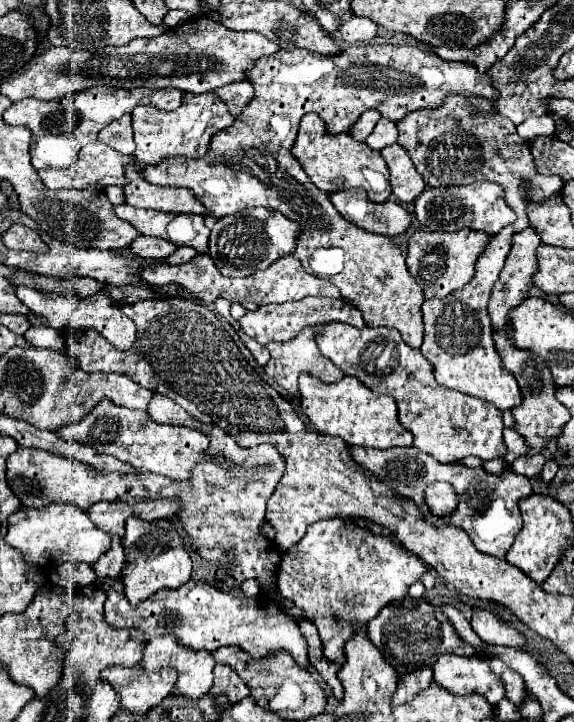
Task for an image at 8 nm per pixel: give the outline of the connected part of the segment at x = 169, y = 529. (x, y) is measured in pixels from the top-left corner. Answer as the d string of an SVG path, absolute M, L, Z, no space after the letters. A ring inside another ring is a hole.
M128 518L124 532L124 552L128 554L128 564L122 574L126 598L132 604L142 602L144 598L156 594L162 588L178 588L190 580L192 560L184 546L184 540L176 532L176 526L168 520L144 522L138 518Z

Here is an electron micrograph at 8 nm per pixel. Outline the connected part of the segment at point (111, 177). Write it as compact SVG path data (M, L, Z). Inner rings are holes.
M92 142L88 146L84 146L76 158L76 162L70 168L58 170L58 168L48 168L48 170L38 170L40 180L52 188L52 190L60 190L60 188L80 188L80 190L104 190L106 186L126 186L126 176L124 176L124 166L132 164L134 158L130 154L120 154L114 148L110 148L108 144L102 142Z

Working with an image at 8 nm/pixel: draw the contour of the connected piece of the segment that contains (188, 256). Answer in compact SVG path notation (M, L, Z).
M180 246L176 250L176 254L170 254L166 258L168 264L182 264L182 262L190 262L196 256L196 250L188 250L188 246Z

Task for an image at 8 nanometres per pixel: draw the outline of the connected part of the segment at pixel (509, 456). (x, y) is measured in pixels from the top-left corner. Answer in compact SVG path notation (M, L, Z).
M504 428L504 442L508 446L508 452L504 456L506 462L514 462L516 458L520 458L528 452L524 438L520 438L520 434L516 434L516 430L512 430L512 428Z

